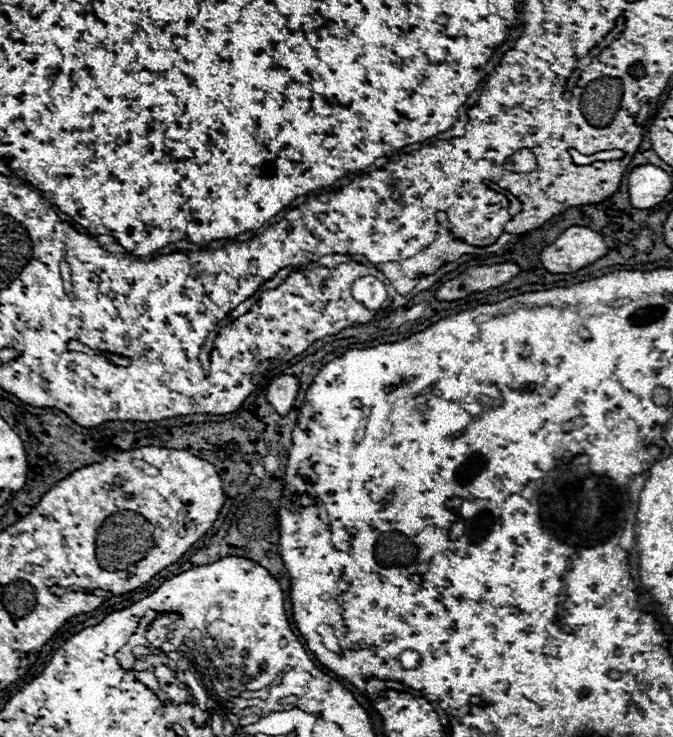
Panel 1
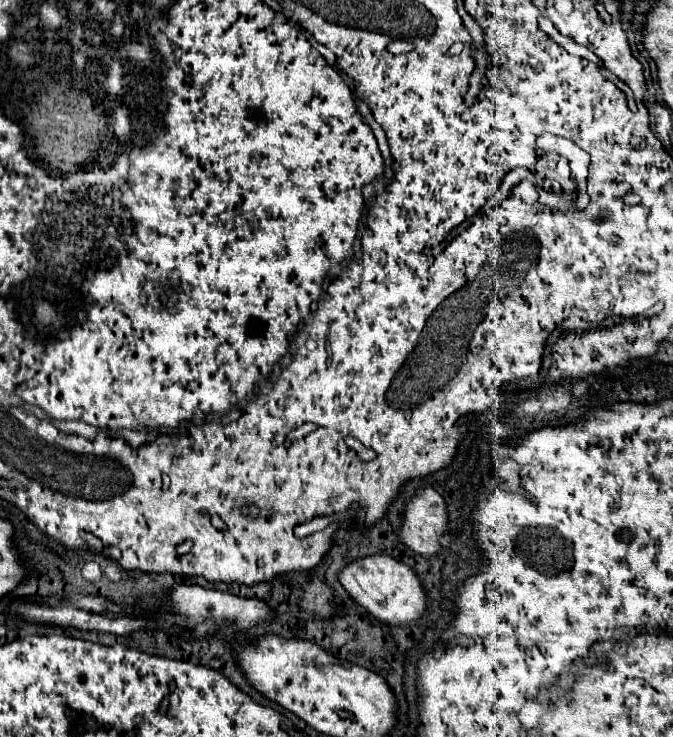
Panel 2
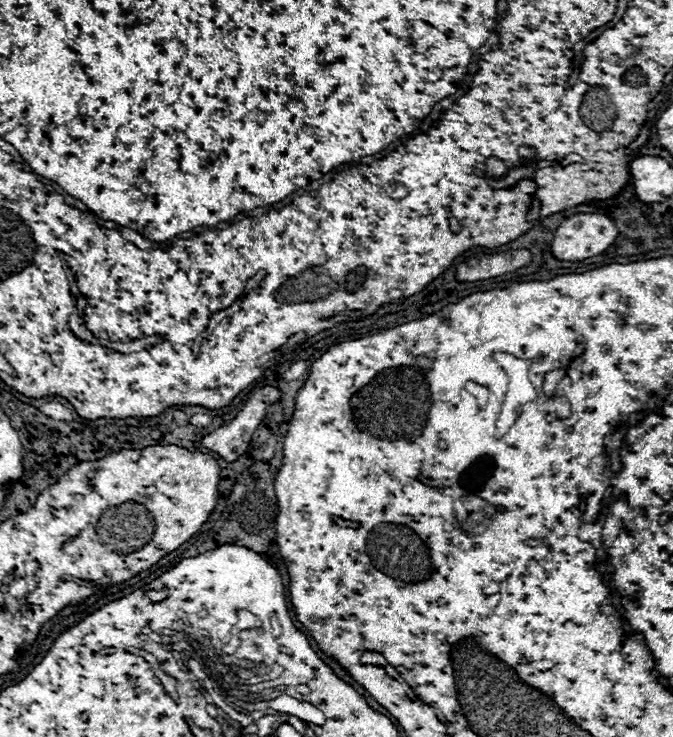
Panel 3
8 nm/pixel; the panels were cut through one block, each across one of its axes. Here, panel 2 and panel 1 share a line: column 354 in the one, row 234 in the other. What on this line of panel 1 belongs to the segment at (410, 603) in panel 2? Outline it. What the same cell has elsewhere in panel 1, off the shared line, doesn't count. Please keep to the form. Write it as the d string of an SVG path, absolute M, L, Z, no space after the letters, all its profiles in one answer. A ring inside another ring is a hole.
M570 226L564 230L556 242L542 250L542 266L552 274L570 274L596 260L608 252L604 238L588 230L586 226Z

